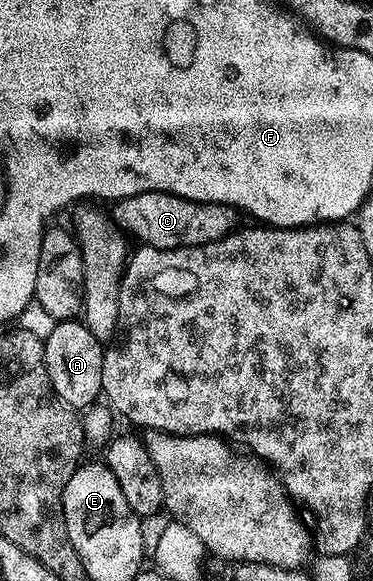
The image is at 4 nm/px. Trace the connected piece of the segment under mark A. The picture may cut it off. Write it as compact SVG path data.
M65 319L56 322L53 333L43 340L45 369L49 373L52 389L76 409L86 409L100 398L103 390L101 365L104 344L93 335L83 321Z

